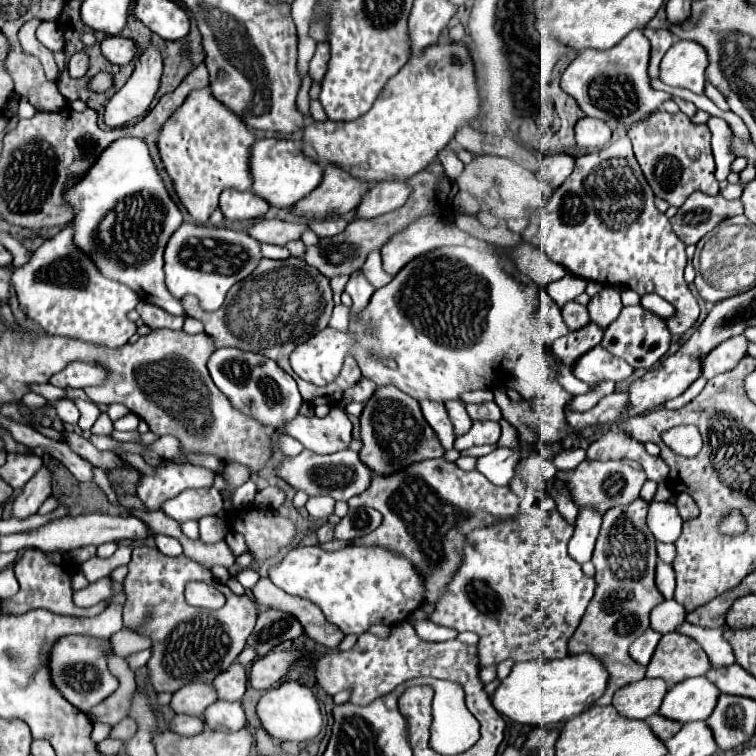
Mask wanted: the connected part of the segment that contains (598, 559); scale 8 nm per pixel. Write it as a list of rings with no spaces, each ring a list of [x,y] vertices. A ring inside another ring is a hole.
[[[635,499],[629,505],[619,505],[603,515],[601,533],[593,551],[595,565],[595,595],[575,631],[569,639],[569,653],[593,653],[599,655],[611,671],[611,683],[599,699],[599,705],[609,705],[617,689],[627,683],[645,677],[645,667],[631,659],[631,643],[649,627],[651,609],[663,601],[663,595],[655,587],[655,537],[645,525],[649,503]]]

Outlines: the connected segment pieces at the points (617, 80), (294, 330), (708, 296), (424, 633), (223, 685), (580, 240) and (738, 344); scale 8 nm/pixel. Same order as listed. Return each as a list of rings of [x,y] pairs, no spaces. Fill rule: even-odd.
[[[641,29],[631,31],[617,47],[611,49],[585,49],[577,55],[577,59],[565,69],[561,77],[561,87],[571,97],[577,99],[579,107],[589,117],[597,117],[603,121],[619,121],[623,125],[637,123],[659,109],[659,105],[669,99],[669,93],[657,91],[651,87],[647,77],[649,65],[649,39]]]
[[[297,257],[277,261],[261,259],[259,267],[229,291],[227,301],[217,311],[205,311],[195,295],[187,295],[181,301],[189,317],[203,321],[205,333],[215,339],[217,347],[237,347],[243,351],[267,355],[287,373],[295,373],[289,365],[291,351],[299,343],[313,337],[317,331],[329,327],[335,307],[329,279]]]
[[[699,273],[695,277],[695,287],[697,287],[699,295],[703,297],[703,301],[707,301],[707,303],[719,303],[719,301],[727,299],[727,291],[715,291],[715,287],[707,287],[707,283],[703,283],[703,279],[699,279]]]
[[[429,619],[419,621],[419,623],[413,623],[413,627],[415,627],[417,635],[423,637],[425,641],[449,641],[449,639],[455,639],[457,637],[457,631],[451,631],[449,627],[435,625]]]
[[[235,661],[227,671],[221,671],[215,679],[215,689],[219,691],[219,699],[237,701],[245,695],[247,689],[247,669]]]
[[[621,137],[601,151],[577,157],[573,173],[555,191],[547,207],[541,207],[537,211],[537,227],[535,215],[531,217],[529,227],[523,231],[523,239],[531,241],[531,235],[535,241],[539,237],[539,247],[551,261],[559,265],[563,263],[569,273],[581,279],[601,285],[625,285],[639,295],[657,293],[659,297],[669,301],[675,307],[675,315],[665,319],[671,335],[683,335],[697,321],[699,305],[683,279],[683,269],[687,265],[685,245],[673,233],[669,219],[653,205],[653,191],[633,155],[629,137]]]
[[[737,335],[735,339],[727,339],[727,343],[715,347],[715,351],[711,351],[703,361],[703,377],[711,379],[731,371],[747,355],[747,343],[745,335]]]

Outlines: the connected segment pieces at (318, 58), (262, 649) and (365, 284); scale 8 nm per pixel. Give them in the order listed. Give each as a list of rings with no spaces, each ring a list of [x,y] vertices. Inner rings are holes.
[[[319,41],[317,43],[317,51],[315,51],[315,57],[311,59],[311,65],[309,65],[309,75],[311,75],[311,81],[315,83],[321,83],[321,79],[325,77],[327,73],[327,65],[329,65],[329,43],[327,41]]]
[[[267,609],[257,617],[253,637],[247,639],[247,645],[255,647],[257,655],[263,657],[281,641],[297,639],[299,635],[303,635],[303,625],[291,613],[279,609]]]
[[[357,269],[357,271],[349,277],[349,281],[347,281],[347,285],[345,285],[345,291],[347,291],[347,293],[351,295],[351,299],[353,299],[351,313],[359,313],[359,311],[369,303],[371,295],[375,293],[375,287],[365,279],[363,271]]]

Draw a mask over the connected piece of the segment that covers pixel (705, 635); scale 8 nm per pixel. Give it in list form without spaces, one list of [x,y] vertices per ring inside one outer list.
[[[685,621],[683,625],[677,627],[677,631],[683,631],[685,635],[695,637],[701,643],[701,647],[705,649],[705,653],[709,655],[709,659],[711,659],[715,669],[725,669],[725,667],[735,663],[733,651],[725,643],[725,639],[721,637],[719,629],[701,629],[701,627],[695,627],[695,625]]]

